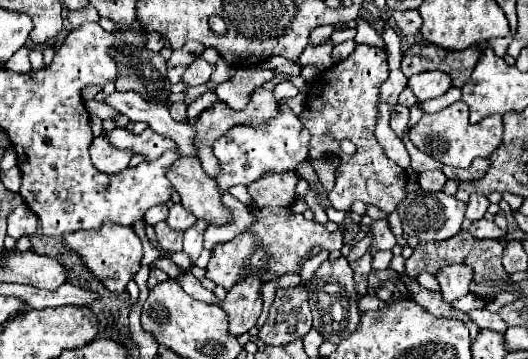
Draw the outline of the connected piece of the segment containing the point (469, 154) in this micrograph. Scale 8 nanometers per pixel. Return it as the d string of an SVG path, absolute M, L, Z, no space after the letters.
M457 101L437 113L423 115L423 119L411 127L409 137L419 151L441 161L443 165L467 169L473 163L473 159L491 157L491 153L501 145L503 121L499 119L499 115L491 115L491 119L483 119L481 123L471 125L469 123L469 107L463 101Z

